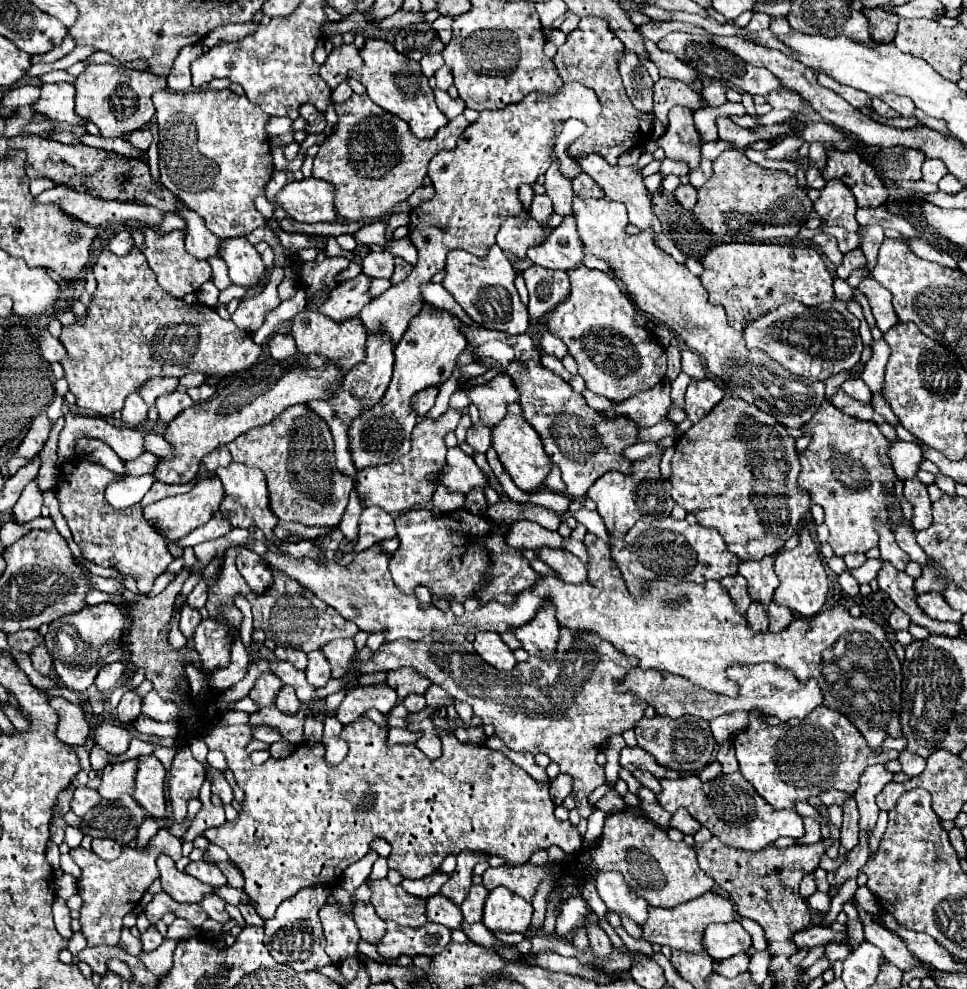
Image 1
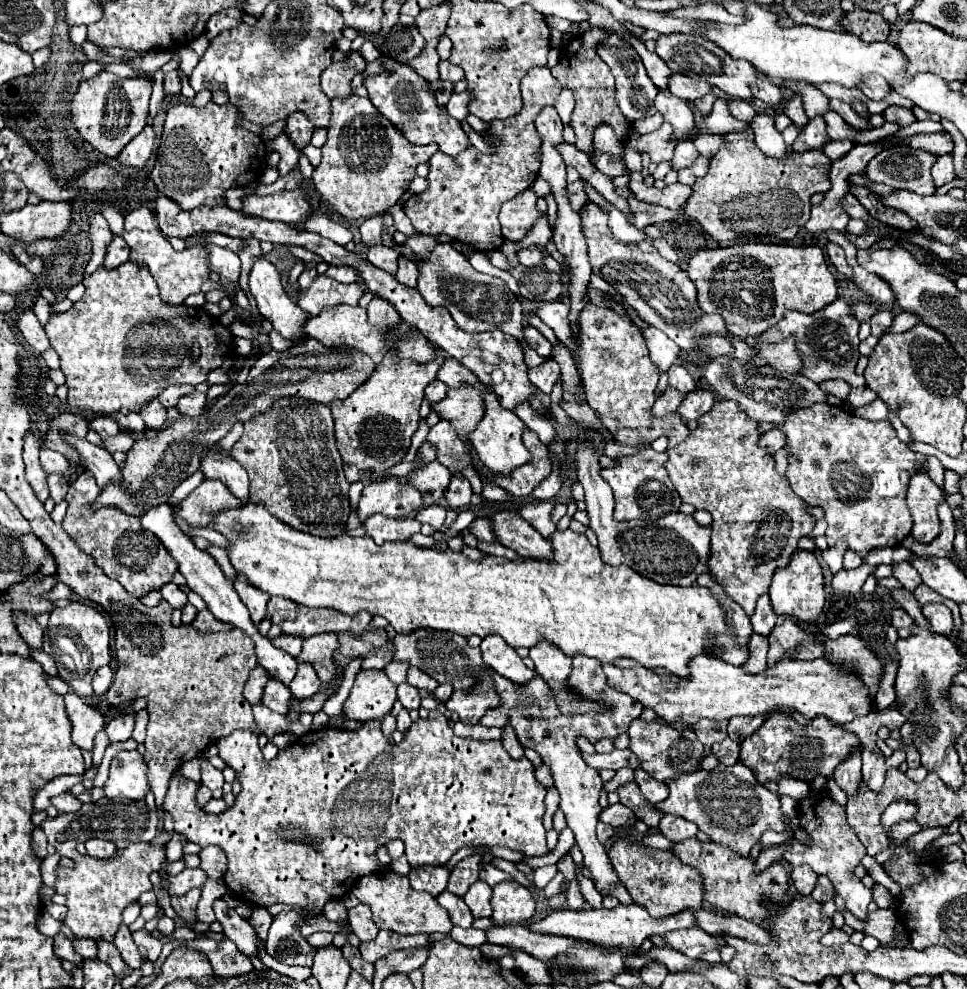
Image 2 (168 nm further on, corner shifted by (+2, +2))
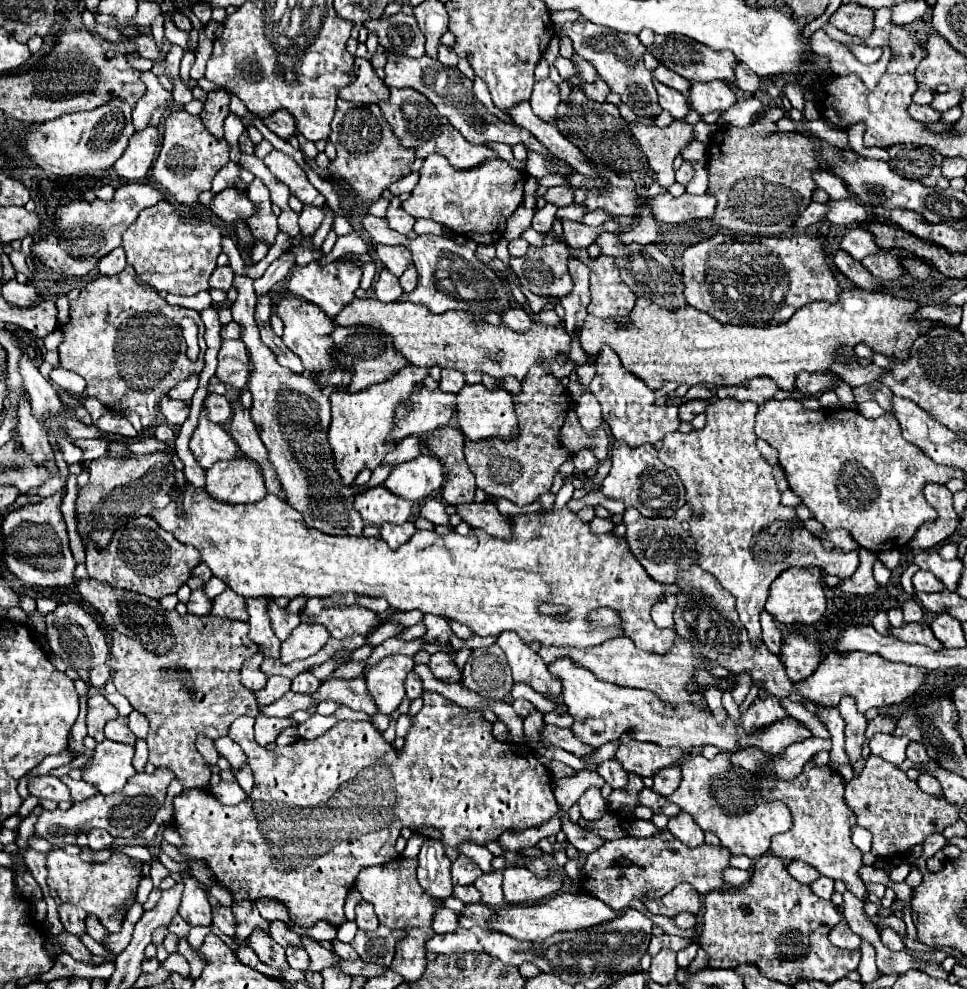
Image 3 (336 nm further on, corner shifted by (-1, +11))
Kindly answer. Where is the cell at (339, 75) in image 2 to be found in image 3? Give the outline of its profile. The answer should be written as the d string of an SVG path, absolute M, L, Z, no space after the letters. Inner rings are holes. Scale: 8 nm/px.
M357 56L353 62L353 82L339 90L339 98L353 104L377 104L381 100L387 100L387 94L389 88L377 76L371 62Z

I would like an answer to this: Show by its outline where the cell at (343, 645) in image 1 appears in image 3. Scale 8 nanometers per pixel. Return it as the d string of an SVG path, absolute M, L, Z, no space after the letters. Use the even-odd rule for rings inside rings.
M299 624L299 628L291 632L291 638L281 644L283 664L289 664L293 660L305 660L317 654L325 646L329 636L329 630L321 624Z

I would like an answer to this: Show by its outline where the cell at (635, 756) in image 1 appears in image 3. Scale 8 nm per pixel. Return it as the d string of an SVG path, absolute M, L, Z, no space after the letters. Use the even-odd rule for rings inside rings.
M545 726L543 730L543 740L549 740L549 744L553 746L559 746L575 756L581 756L581 758L587 758L587 756L593 756L595 754L595 748L581 742L579 738L575 738L573 730L571 728L559 728L559 726Z

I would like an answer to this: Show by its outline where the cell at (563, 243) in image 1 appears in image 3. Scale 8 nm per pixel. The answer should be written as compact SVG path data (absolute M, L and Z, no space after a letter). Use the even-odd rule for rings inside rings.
M523 238L509 242L509 254L511 256L523 256L523 254L527 254L527 250L529 250L529 242Z

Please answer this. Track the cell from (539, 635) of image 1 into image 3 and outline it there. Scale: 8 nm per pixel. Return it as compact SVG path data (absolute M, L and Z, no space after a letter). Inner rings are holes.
M557 658L555 662L547 664L547 670L563 684L561 698L567 704L569 714L575 718L575 736L583 738L583 742L591 742L591 746L595 748L619 738L627 730L633 730L633 738L637 740L657 742L661 746L677 746L683 750L707 744L713 744L721 750L737 750L737 744L741 744L743 748L757 746L763 752L771 754L777 754L789 744L801 742L811 736L811 732L791 716L775 722L767 730L745 734L743 728L737 726L731 718L723 724L717 724L707 706L663 706L663 702L659 702L659 698L655 698L655 694L651 694L649 690L621 688L609 682L601 682L595 674L591 674L591 670L575 664L571 658Z

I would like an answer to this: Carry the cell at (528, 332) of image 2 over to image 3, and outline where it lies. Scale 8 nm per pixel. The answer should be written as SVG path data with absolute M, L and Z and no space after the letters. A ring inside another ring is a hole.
M509 308L507 314L501 316L501 320L515 332L529 332L533 320L529 318L529 314L523 308Z

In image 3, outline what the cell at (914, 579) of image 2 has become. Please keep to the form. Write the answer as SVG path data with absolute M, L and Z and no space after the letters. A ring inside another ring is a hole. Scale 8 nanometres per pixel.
M927 570L915 572L913 586L915 586L915 592L939 592L939 590L943 590L943 586L939 586L939 580Z

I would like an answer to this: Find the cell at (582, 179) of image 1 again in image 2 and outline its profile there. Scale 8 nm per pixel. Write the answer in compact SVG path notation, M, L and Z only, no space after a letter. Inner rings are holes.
M578 179L578 181L570 183L570 185L566 187L566 191L568 191L568 201L570 201L572 209L574 209L576 213L578 213L578 211L580 211L580 207L584 205L584 201L588 199L588 197L586 197L586 193L584 193L584 187L582 187L582 181Z

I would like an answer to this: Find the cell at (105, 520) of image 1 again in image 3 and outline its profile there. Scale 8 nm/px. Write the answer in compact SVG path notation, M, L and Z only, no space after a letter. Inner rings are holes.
M137 516L123 528L117 528L111 542L101 550L89 536L83 538L87 538L83 542L87 554L87 572L91 578L145 594L155 600L167 594L175 594L201 560L197 548L175 540L175 536L163 530L151 516Z

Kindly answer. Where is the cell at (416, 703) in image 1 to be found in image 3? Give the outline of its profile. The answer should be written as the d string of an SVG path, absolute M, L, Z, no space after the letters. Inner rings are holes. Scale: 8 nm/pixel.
M415 672L407 674L407 680L405 680L405 690L407 690L407 698L409 698L409 700L415 700L415 698L419 698L419 696L423 694L423 684L421 684L421 678L419 678Z

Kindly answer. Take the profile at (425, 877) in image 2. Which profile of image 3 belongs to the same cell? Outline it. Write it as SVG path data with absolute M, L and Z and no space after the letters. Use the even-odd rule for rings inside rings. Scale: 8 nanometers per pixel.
M425 838L421 852L417 856L417 880L421 888L437 898L447 898L453 892L451 882L451 862L443 854L443 846L439 840Z

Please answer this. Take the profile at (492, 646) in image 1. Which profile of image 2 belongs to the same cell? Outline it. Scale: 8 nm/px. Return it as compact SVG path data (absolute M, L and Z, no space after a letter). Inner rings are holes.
M488 635L482 641L480 649L482 649L484 663L492 667L498 675L512 681L514 685L526 685L536 677L536 671L528 669L520 659L520 655L516 653L516 649L508 647L508 643L500 639L500 635Z

